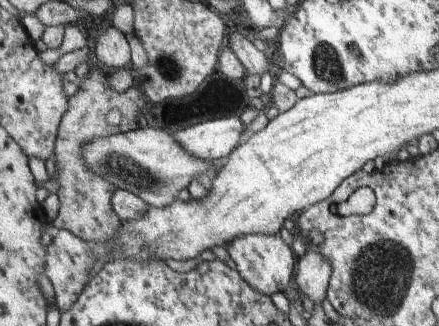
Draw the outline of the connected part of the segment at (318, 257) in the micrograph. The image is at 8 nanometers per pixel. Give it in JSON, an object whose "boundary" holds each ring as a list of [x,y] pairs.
{"boundary":[[[307,251],[305,256],[297,259],[294,281],[300,292],[312,302],[328,299],[328,288],[333,272],[329,258],[323,254]]]}

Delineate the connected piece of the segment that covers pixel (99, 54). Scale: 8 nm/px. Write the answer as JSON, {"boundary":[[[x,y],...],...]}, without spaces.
{"boundary":[[[107,26],[97,37],[95,47],[96,58],[105,66],[115,70],[132,66],[131,46],[125,34],[114,26]]]}

